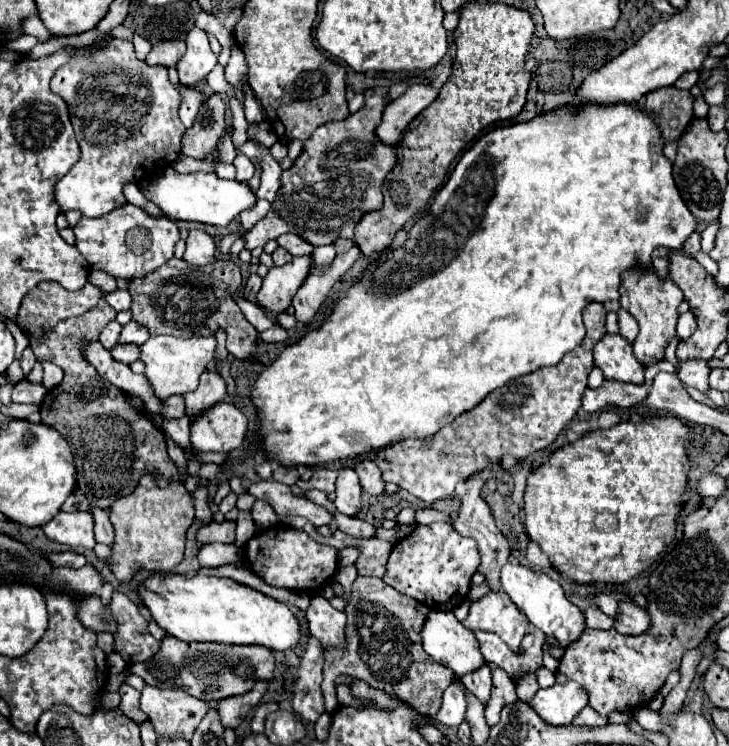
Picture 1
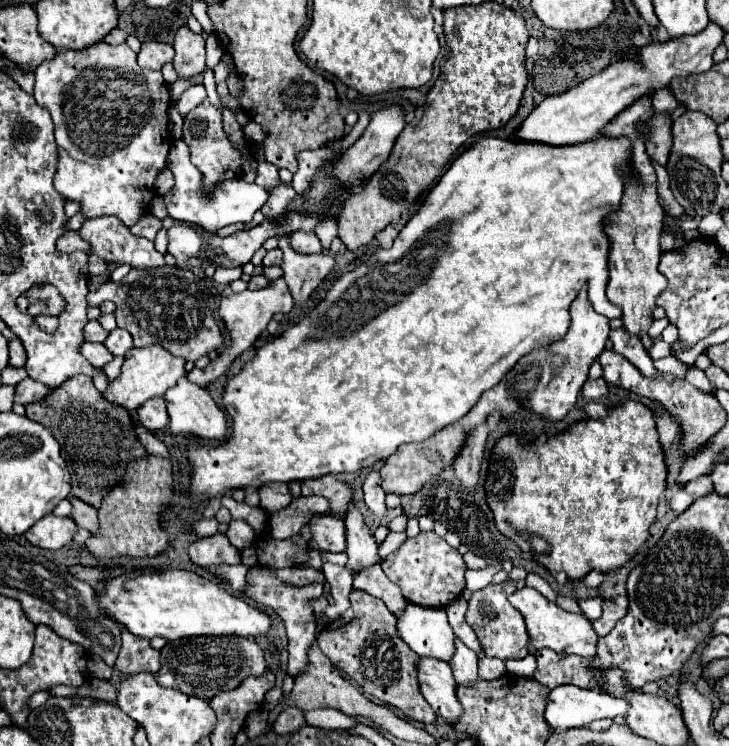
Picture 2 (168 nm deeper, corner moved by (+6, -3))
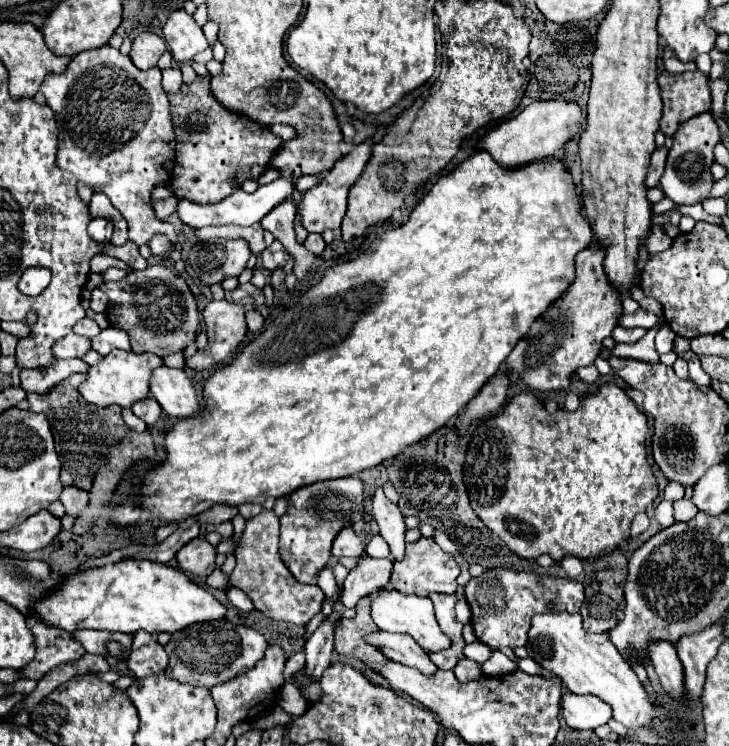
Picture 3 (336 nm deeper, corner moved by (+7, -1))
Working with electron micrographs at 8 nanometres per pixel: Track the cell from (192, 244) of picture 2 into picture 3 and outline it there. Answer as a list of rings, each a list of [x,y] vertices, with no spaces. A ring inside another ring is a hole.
[[[154,235],[148,241],[148,247],[150,247],[152,255],[160,255],[162,257],[162,255],[166,255],[172,249],[172,241],[166,235]]]

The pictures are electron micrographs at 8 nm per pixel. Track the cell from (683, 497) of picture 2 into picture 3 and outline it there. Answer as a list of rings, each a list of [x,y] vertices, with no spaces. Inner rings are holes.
[[[660,501],[660,503],[656,505],[654,519],[660,523],[662,529],[670,527],[670,525],[674,523],[674,509],[672,509],[672,503],[670,503],[670,501]]]

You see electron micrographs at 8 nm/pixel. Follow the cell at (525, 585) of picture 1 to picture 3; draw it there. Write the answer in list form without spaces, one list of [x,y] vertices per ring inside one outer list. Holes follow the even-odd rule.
[[[544,613],[532,617],[526,643],[528,655],[546,671],[554,673],[568,691],[576,695],[598,695],[614,709],[614,719],[628,729],[646,729],[656,723],[662,711],[648,701],[648,693],[632,671],[630,663],[618,653],[606,633],[592,635],[582,629],[580,613]]]

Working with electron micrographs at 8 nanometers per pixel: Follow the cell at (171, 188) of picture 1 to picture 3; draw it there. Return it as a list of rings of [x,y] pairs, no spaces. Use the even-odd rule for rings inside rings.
[[[276,179],[268,185],[262,185],[258,187],[256,193],[244,193],[242,189],[236,189],[230,197],[226,197],[224,201],[218,201],[214,205],[198,205],[198,203],[190,203],[186,199],[180,199],[178,201],[178,217],[184,225],[192,227],[192,229],[200,229],[200,227],[206,227],[206,225],[228,225],[228,223],[234,223],[234,225],[254,225],[258,223],[266,213],[270,213],[270,209],[274,209],[276,205],[280,205],[282,201],[290,199],[294,193],[294,181],[292,179]]]

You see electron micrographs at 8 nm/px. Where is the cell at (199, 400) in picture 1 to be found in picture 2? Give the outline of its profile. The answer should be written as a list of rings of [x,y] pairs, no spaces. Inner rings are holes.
[[[283,277],[271,281],[267,287],[263,289],[257,289],[257,291],[243,291],[243,293],[233,293],[229,287],[221,293],[221,307],[219,307],[219,315],[221,319],[225,321],[227,329],[231,331],[231,345],[225,347],[225,351],[215,359],[211,361],[205,369],[193,369],[187,379],[199,387],[207,387],[211,381],[215,381],[219,375],[223,375],[227,371],[227,367],[233,363],[233,359],[243,353],[247,347],[253,345],[253,341],[261,335],[263,329],[267,329],[267,323],[273,319],[275,313],[289,313],[293,309],[293,299],[289,295],[289,289],[287,289],[287,283]]]

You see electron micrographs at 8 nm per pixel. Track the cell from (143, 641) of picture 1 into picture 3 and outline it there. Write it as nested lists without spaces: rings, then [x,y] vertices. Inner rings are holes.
[[[138,631],[138,633],[134,633],[128,667],[136,679],[164,673],[168,667],[168,655],[166,655],[164,647],[156,641],[154,635],[150,635],[146,631]]]

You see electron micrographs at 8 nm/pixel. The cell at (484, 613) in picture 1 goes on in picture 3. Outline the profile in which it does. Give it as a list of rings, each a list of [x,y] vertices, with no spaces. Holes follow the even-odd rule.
[[[504,567],[486,569],[482,575],[468,581],[466,599],[472,609],[472,627],[484,645],[498,647],[524,647],[528,639],[530,619],[536,613],[568,611],[578,613],[584,601],[584,585],[574,579],[562,579],[554,575],[540,575],[534,571],[514,571]]]

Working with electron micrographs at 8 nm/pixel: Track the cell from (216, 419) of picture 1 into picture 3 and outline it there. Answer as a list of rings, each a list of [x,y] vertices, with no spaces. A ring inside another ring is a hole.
[[[166,365],[154,369],[150,377],[150,395],[172,417],[184,419],[200,413],[196,391],[182,369],[172,369]]]

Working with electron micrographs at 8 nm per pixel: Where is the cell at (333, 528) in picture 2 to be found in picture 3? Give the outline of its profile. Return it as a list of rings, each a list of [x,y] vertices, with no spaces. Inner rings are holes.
[[[346,527],[338,533],[332,545],[332,555],[334,557],[362,557],[366,553],[366,545],[362,539],[352,531],[352,527]]]

